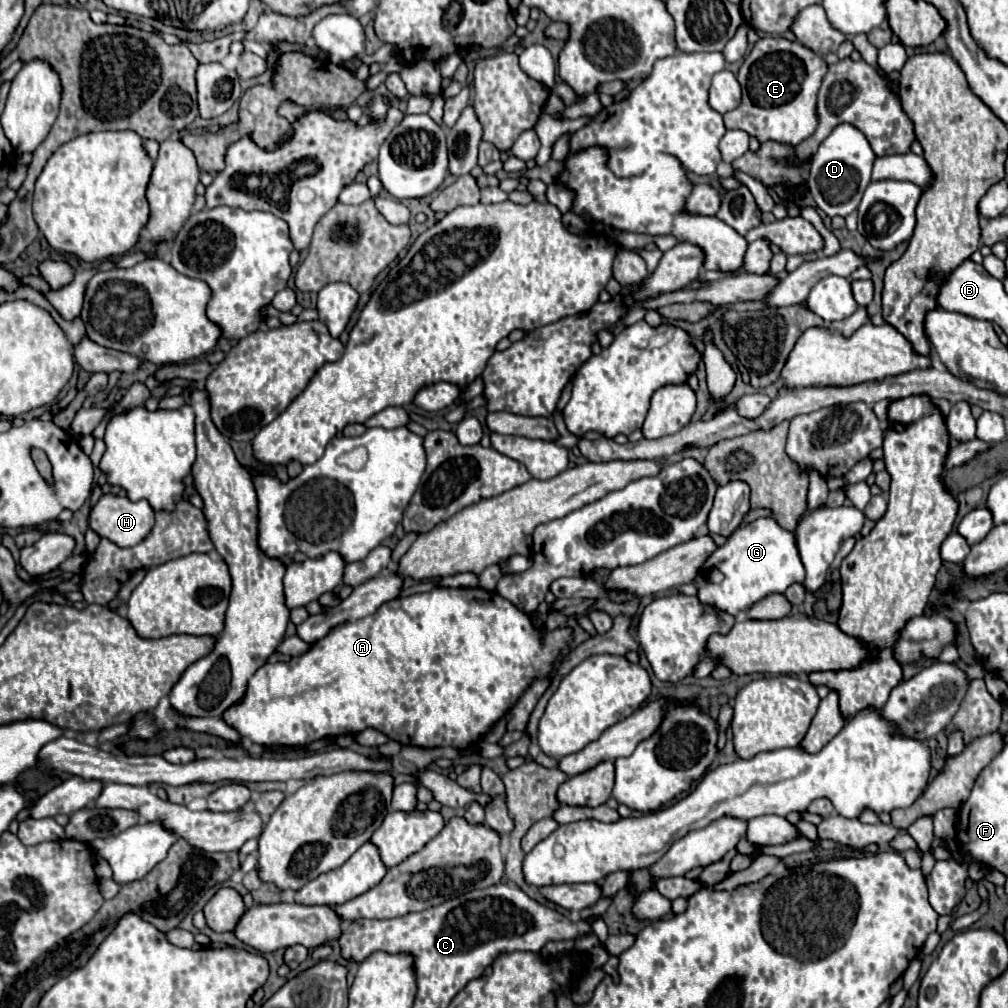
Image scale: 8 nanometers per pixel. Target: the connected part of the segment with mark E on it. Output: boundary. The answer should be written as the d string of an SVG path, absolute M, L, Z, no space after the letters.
M760 38L736 74L742 86L742 102L724 114L726 128L740 128L762 142L776 140L798 146L816 130L816 94L824 74L826 62L806 46L800 46L800 42Z

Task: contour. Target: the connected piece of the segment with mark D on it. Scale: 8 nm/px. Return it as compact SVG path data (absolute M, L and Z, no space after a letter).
M840 124L832 130L832 134L820 144L816 154L810 162L810 174L808 174L808 188L818 204L828 216L848 216L854 212L862 200L862 194L866 186L870 184L872 174L872 162L876 154L872 154L872 148L860 130L852 124Z

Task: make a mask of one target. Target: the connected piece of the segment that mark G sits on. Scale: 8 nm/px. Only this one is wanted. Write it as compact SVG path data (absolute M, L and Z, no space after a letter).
M758 518L746 526L736 528L726 544L718 546L704 566L700 566L694 586L698 588L698 598L702 604L724 610L728 614L738 614L740 610L750 610L750 606L768 594L784 592L790 584L804 580L804 566L798 556L794 534L780 528L772 518Z

